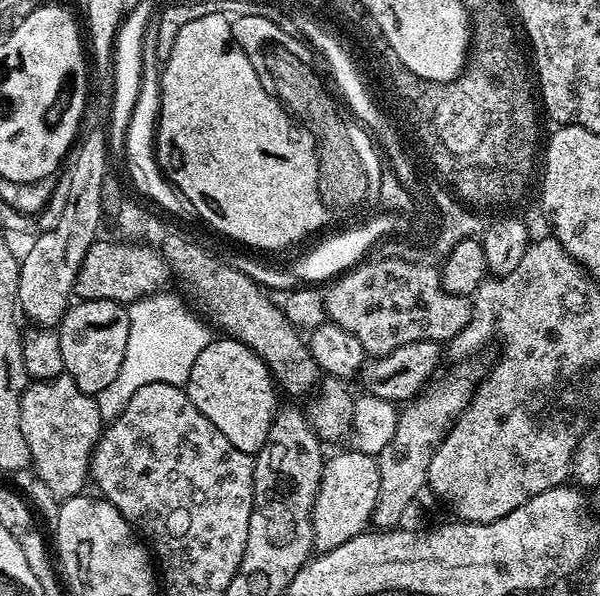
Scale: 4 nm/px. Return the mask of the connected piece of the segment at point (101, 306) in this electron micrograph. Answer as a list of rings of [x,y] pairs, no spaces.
[[[77,300],[66,309],[58,324],[58,332],[62,343],[64,373],[78,383],[80,390],[95,395],[114,381],[118,367],[122,367],[126,339],[130,335],[128,311],[121,302]]]

